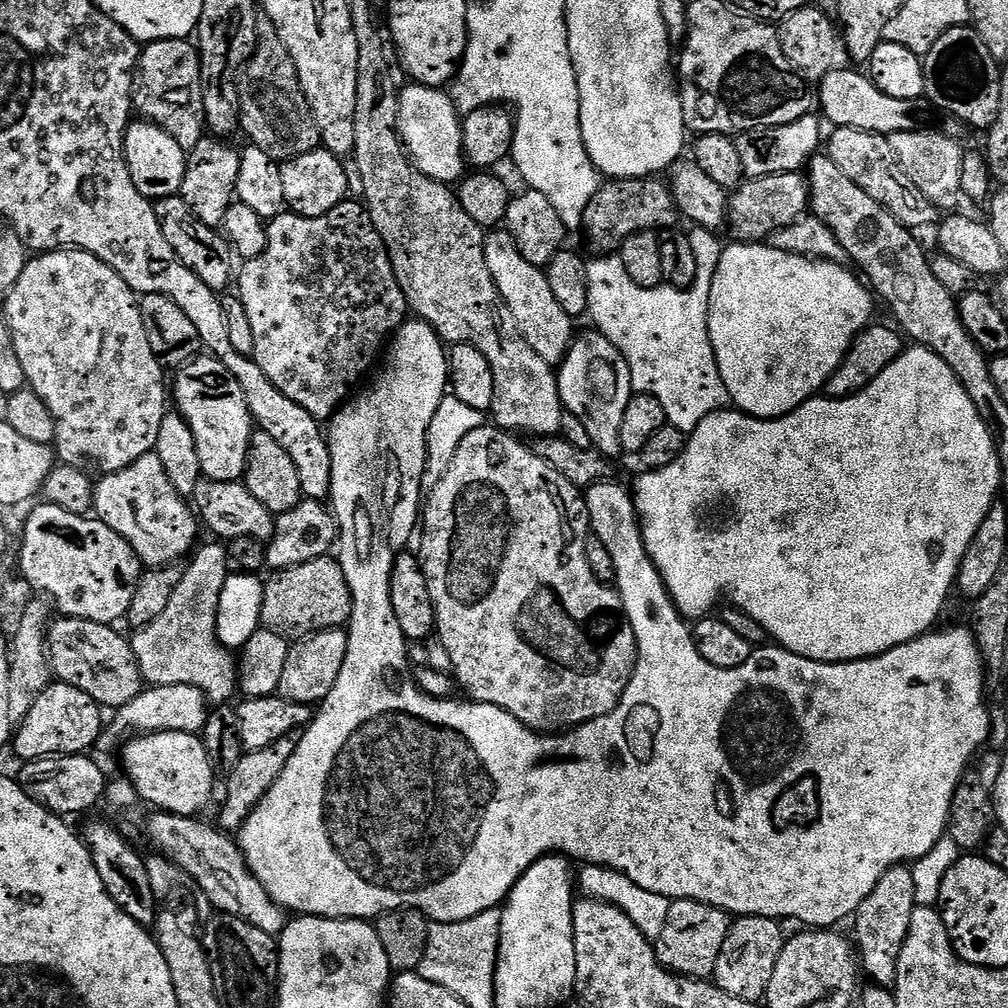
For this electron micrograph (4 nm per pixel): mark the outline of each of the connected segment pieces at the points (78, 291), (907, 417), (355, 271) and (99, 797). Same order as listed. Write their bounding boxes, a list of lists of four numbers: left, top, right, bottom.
[[2,250,166,474],[634,346,1002,664],[238,198,410,422],[18,754,109,818]]

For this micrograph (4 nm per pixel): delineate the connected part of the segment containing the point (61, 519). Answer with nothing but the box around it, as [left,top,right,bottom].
[18,502,142,625]

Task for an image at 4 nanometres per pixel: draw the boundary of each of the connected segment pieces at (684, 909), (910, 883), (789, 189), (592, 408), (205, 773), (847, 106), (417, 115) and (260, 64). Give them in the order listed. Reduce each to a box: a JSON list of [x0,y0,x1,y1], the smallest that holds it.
[[654,900,733,980],[854,866,917,988],[726,172,810,244],[556,330,632,457],[123,732,218,818],[818,66,937,137],[398,82,466,185],[240,15,320,160]]

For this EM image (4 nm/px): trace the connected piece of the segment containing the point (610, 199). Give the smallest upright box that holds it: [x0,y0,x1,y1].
[582,178,682,254]

